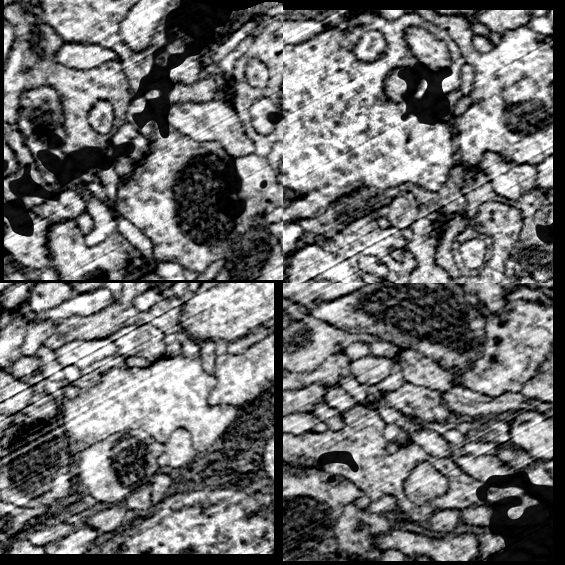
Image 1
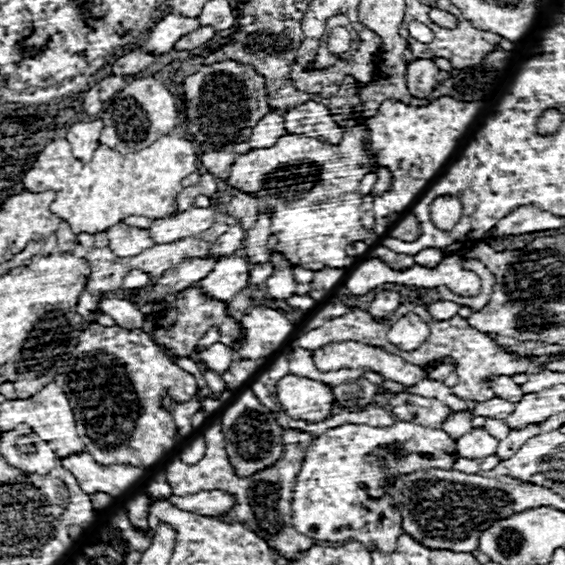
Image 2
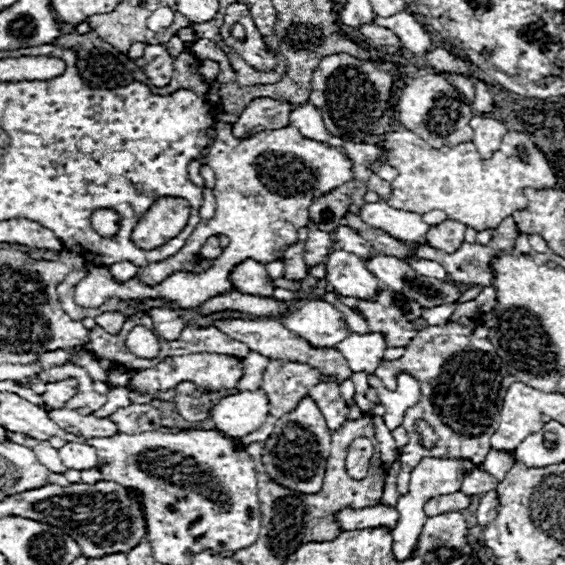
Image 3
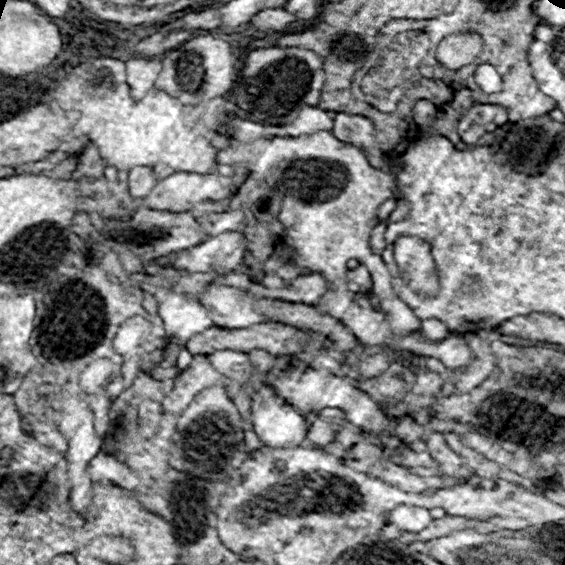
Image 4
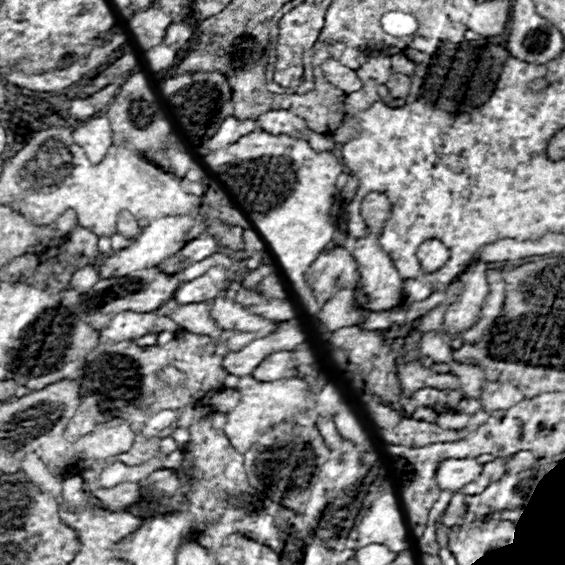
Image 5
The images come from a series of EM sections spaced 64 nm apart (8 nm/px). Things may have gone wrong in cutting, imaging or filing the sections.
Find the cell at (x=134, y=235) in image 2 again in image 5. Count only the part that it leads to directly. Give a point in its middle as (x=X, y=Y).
(x=127, y=225)

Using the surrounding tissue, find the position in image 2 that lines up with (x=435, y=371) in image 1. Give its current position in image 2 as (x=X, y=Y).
(x=413, y=446)

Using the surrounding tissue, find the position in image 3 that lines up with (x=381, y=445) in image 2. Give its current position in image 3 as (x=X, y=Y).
(x=171, y=455)

